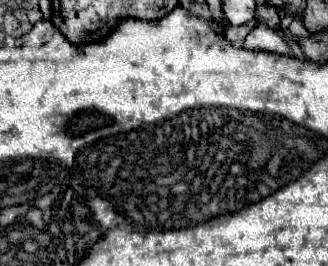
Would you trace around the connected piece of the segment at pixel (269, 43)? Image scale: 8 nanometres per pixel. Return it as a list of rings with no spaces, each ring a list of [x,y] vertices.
[[[256,26],[244,40],[244,48],[246,50],[260,50],[260,52],[272,52],[272,54],[280,54],[280,56],[292,56],[290,46],[270,28],[266,26]]]

